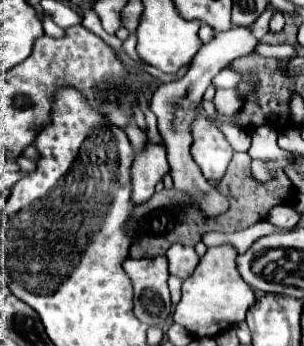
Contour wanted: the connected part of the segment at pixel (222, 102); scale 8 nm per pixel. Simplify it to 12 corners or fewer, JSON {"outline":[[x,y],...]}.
{"outline":[[216,90],[212,102],[220,116],[240,106],[236,90]]}

